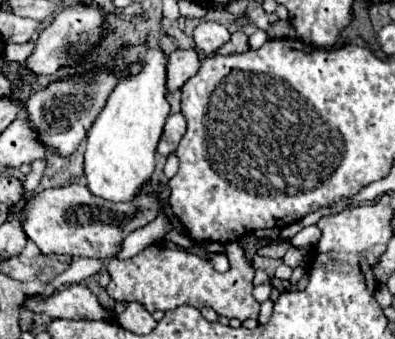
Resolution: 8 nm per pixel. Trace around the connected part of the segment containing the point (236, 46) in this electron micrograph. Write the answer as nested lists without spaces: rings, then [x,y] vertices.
[[[238,30],[222,48],[218,48],[218,54],[240,54],[246,50],[248,50],[248,36],[242,30]]]

